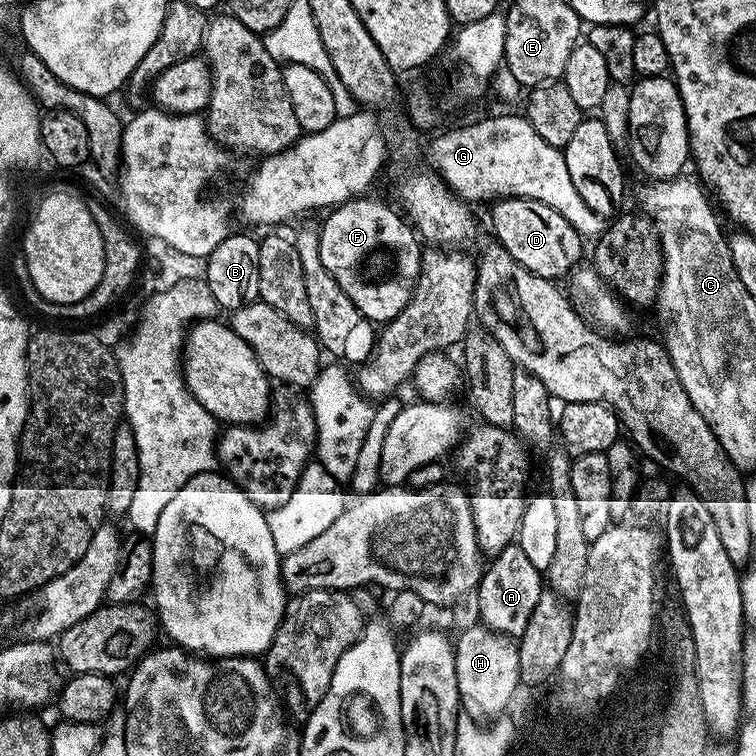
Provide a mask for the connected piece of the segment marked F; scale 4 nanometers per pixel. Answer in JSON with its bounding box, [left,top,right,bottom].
[318,199,422,322]

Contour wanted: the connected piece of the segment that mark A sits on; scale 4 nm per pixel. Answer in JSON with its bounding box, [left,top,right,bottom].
[474,542,542,638]

